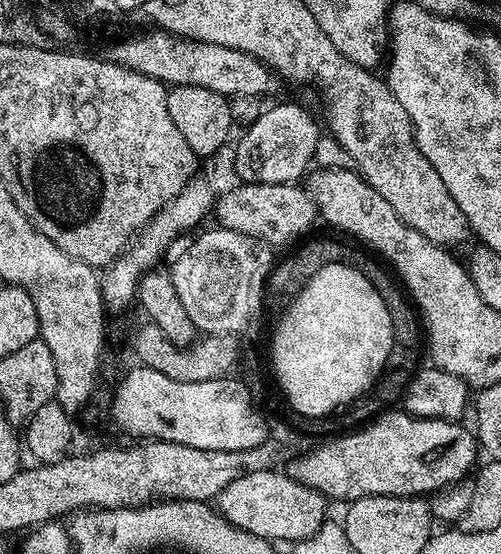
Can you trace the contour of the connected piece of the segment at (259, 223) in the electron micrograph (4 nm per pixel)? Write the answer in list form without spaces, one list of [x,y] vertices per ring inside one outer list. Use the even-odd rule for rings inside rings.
[[[240,182],[237,185],[237,188],[232,188],[229,192],[221,191],[215,201],[215,223],[221,228],[229,228],[243,236],[249,236],[251,240],[261,245],[273,246],[272,244],[291,245],[299,241],[305,235],[303,232],[312,223],[317,223],[316,203],[299,183],[245,184]]]

